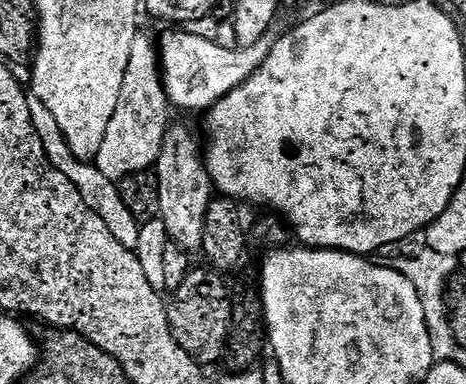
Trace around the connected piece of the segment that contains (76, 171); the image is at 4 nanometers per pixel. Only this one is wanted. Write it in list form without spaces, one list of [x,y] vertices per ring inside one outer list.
[[[34,97],[29,98],[29,109],[35,131],[41,137],[41,145],[45,145],[45,153],[52,165],[61,173],[65,173],[65,177],[69,177],[69,181],[73,181],[77,193],[81,193],[81,197],[85,197],[85,205],[89,205],[89,209],[93,209],[93,213],[97,213],[97,217],[101,217],[101,221],[105,221],[105,225],[109,225],[109,233],[113,233],[113,237],[117,237],[117,241],[121,241],[121,245],[135,248],[139,240],[141,223],[133,213],[129,213],[129,205],[125,205],[125,201],[121,197],[118,182],[105,177],[105,173],[101,173],[101,169],[97,169],[94,162],[75,156],[73,149],[69,149],[69,145],[61,133],[61,125],[57,125],[53,113],[49,113],[49,109],[45,109],[41,100]]]

